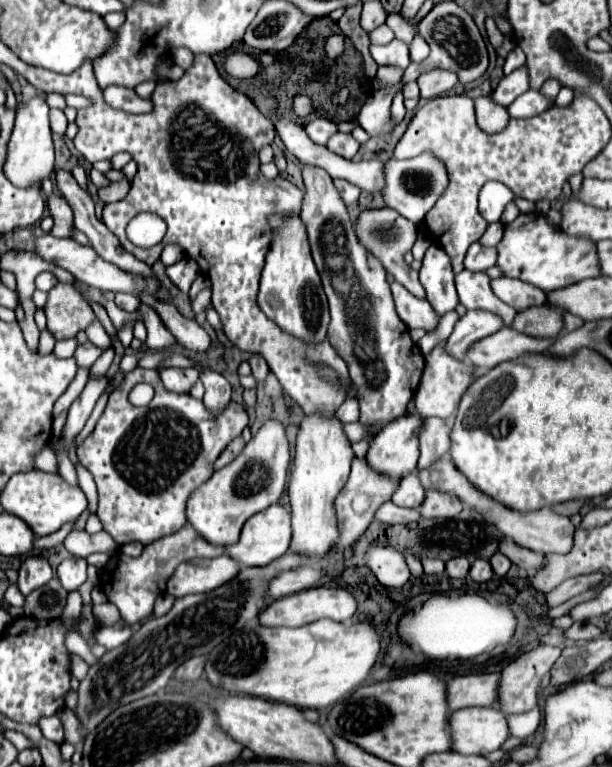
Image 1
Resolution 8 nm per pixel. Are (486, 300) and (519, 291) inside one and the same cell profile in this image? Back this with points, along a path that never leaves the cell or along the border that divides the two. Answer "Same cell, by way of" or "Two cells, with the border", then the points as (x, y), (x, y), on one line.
Two cells, with the border (492, 278), (490, 282), (492, 292), (502, 302), (515, 308), (517, 312)

